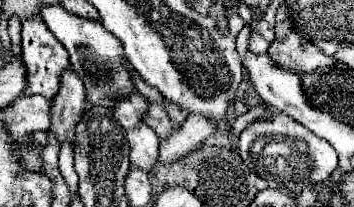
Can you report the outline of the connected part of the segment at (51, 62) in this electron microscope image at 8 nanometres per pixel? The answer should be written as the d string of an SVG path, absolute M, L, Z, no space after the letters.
M35 16L27 22L23 22L23 64L27 68L27 86L23 90L25 96L33 96L33 94L41 94L45 96L49 102L53 100L53 96L59 92L59 82L61 76L67 68L71 68L69 64L69 56L67 50L59 44L59 40L49 32L49 28L43 24L41 16Z

